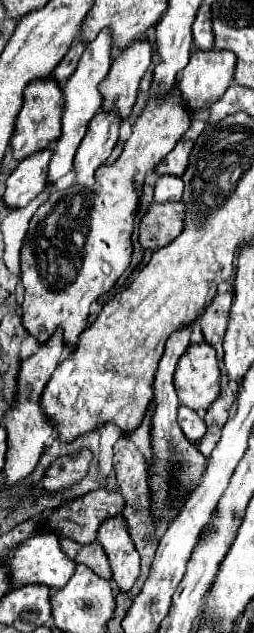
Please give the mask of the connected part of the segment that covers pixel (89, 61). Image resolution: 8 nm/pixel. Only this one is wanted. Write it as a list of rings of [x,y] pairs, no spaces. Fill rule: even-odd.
[[[100,30],[100,34],[88,44],[88,48],[84,50],[76,72],[68,78],[68,82],[62,86],[64,92],[64,116],[62,116],[62,136],[58,138],[56,146],[54,146],[54,156],[50,160],[50,170],[48,170],[48,182],[54,184],[60,176],[64,176],[66,172],[72,170],[74,164],[74,154],[88,130],[88,122],[92,120],[92,116],[96,112],[100,112],[102,108],[102,92],[98,90],[100,82],[106,78],[106,74],[110,72],[110,56],[112,56],[112,30]]]

